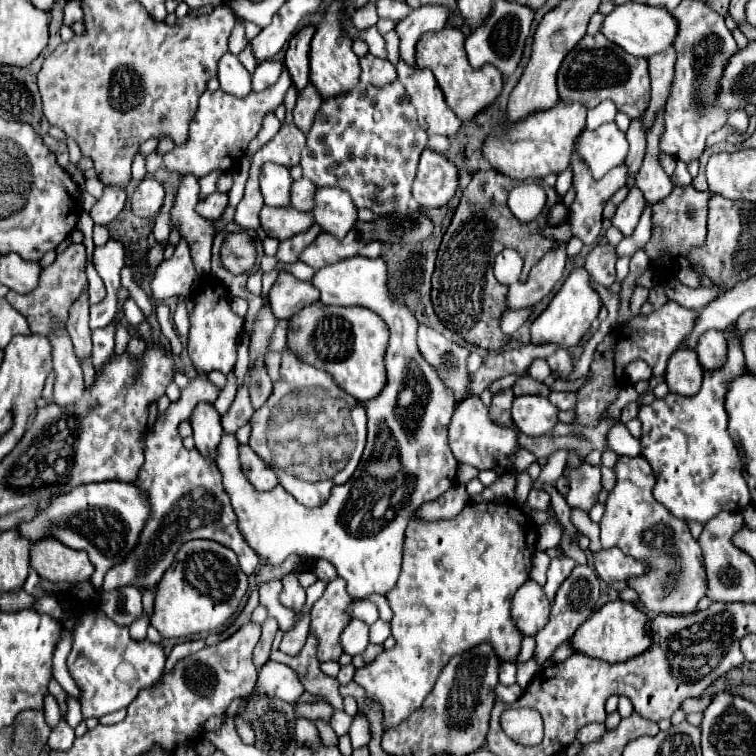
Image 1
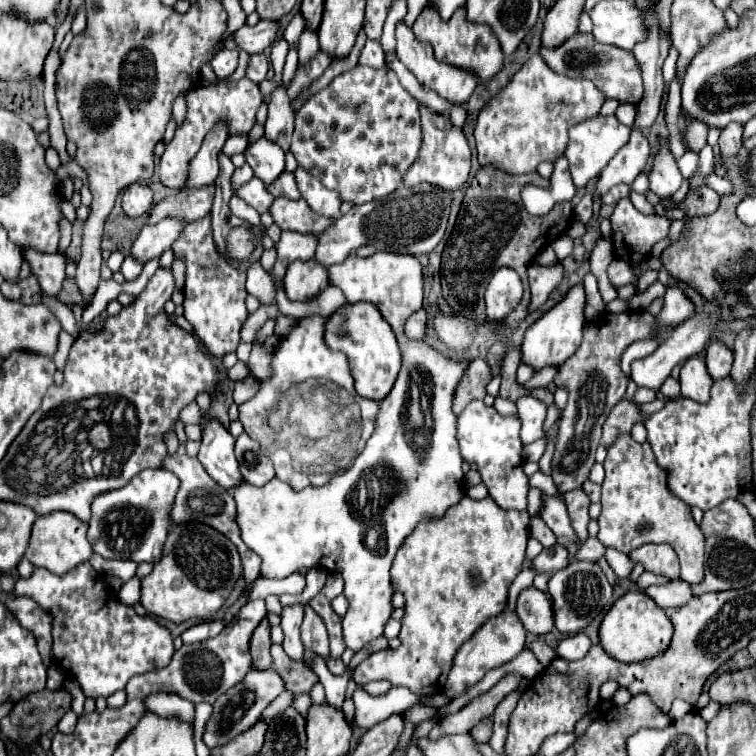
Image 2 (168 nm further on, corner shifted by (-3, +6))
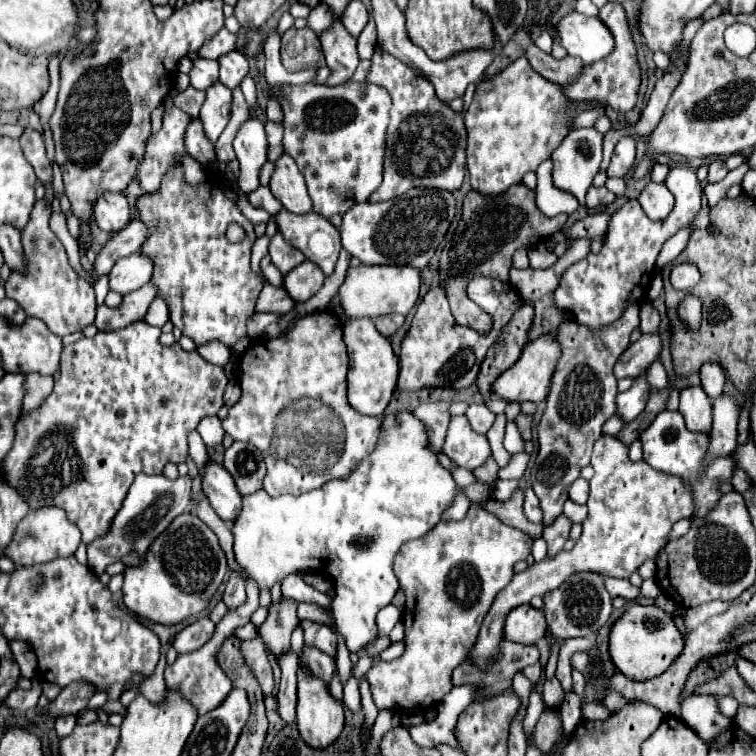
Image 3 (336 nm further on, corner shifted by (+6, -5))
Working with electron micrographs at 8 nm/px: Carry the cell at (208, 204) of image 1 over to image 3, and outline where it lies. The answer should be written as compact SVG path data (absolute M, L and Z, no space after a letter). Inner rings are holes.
M133 218L121 232L115 232L103 246L103 250L97 254L97 260L93 262L91 280L97 282L99 276L107 274L119 258L139 252L145 238L147 238L147 226L141 220Z

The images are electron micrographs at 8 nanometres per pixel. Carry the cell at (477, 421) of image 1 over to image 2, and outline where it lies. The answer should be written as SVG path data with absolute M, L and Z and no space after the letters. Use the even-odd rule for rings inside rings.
M472 401L462 415L458 417L458 443L460 443L460 453L464 461L476 463L478 473L482 475L482 481L486 483L490 497L502 507L502 509L526 509L526 495L528 495L528 477L522 471L522 441L520 441L520 421L518 415L504 417L500 415L494 407L488 407L484 401Z

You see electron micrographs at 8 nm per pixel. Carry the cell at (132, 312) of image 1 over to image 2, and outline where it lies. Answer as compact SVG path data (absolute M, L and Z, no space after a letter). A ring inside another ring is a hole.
M126 257L120 271L124 273L124 279L126 279L126 281L132 281L134 277L138 277L138 275L142 273L142 265L138 265L138 261L134 261L132 257Z

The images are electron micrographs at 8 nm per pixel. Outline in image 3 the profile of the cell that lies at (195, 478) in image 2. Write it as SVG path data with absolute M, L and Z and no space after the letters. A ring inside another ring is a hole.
M231 572L231 578L227 582L227 588L223 592L223 602L227 606L227 610L239 608L241 604L245 604L247 596L245 596L245 582L241 580L241 576L237 572Z

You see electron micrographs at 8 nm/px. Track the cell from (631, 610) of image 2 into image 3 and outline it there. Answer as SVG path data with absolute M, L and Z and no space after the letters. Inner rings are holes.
M655 604L631 606L629 612L613 624L609 634L609 654L613 664L621 670L621 674L627 672L625 676L633 680L661 676L673 664L673 660L677 660L683 646L685 640L673 622L673 616Z

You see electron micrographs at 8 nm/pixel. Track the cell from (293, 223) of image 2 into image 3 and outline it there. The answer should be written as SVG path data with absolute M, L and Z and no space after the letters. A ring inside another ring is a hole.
M281 210L277 214L277 224L289 244L299 248L307 260L315 262L325 276L333 274L341 252L341 236L327 218L315 212L297 216L289 210Z

